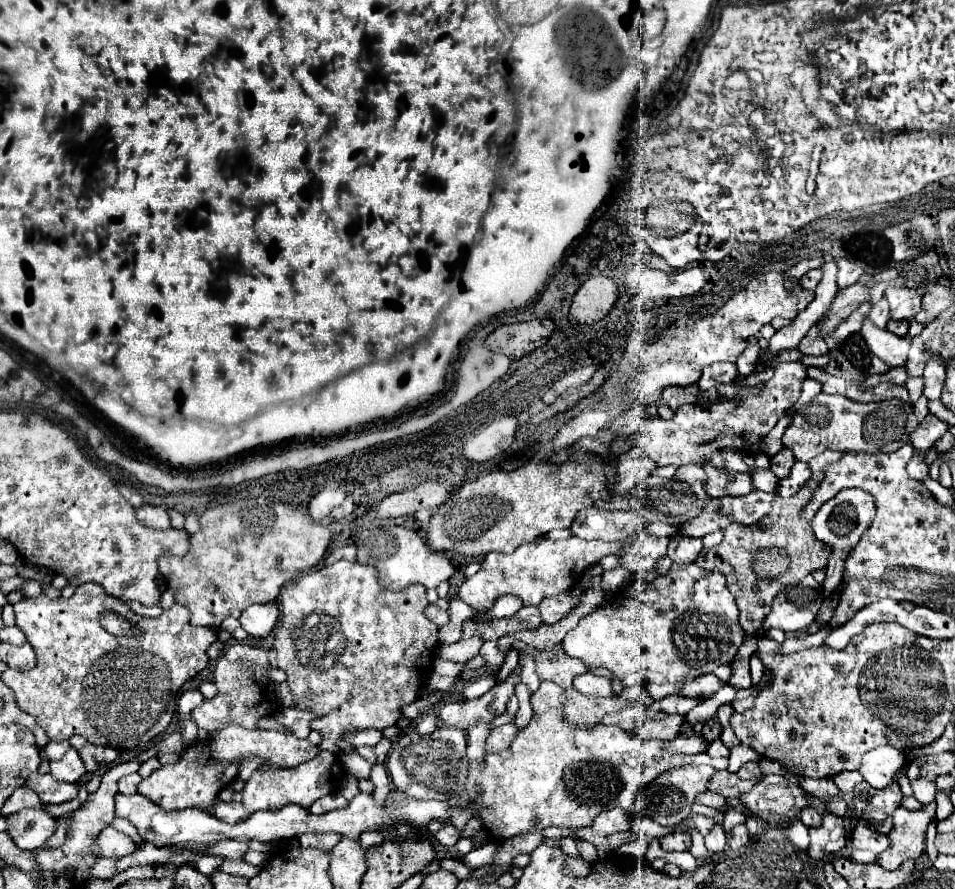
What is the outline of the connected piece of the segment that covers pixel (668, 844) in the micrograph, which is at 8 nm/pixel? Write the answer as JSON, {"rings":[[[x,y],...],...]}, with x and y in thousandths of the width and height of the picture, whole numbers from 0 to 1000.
{"rings":[[[703,937],[692,942],[692,953],[696,957],[721,957],[724,953],[724,942],[719,937]]]}

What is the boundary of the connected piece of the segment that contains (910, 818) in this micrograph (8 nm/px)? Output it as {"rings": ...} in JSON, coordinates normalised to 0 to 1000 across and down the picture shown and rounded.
{"rings":[[[979,903],[962,912],[950,912],[948,908],[939,908],[935,915],[937,930],[933,933],[933,953],[920,962],[920,973],[929,978],[939,978],[950,966],[962,966],[969,962],[969,939],[971,930],[979,919]]]}

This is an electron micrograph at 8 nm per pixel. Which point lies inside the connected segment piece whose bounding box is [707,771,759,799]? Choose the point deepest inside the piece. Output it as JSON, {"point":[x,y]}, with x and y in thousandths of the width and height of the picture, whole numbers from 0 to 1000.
{"point":[756,880]}

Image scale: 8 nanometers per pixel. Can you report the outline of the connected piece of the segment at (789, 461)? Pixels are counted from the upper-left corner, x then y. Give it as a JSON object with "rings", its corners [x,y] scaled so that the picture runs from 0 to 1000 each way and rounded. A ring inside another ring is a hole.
{"rings":[[[814,510],[812,514],[807,514],[807,530],[816,537],[822,539],[828,532],[828,525],[832,521],[830,510]]]}

